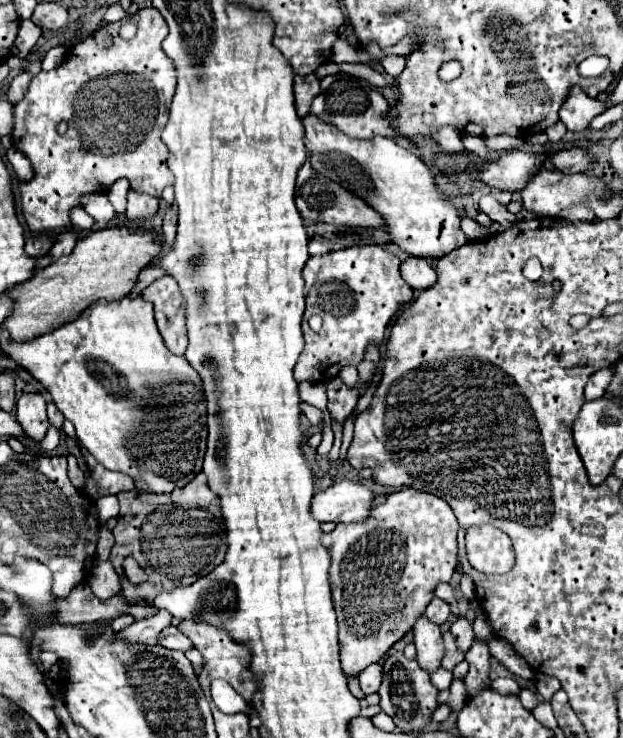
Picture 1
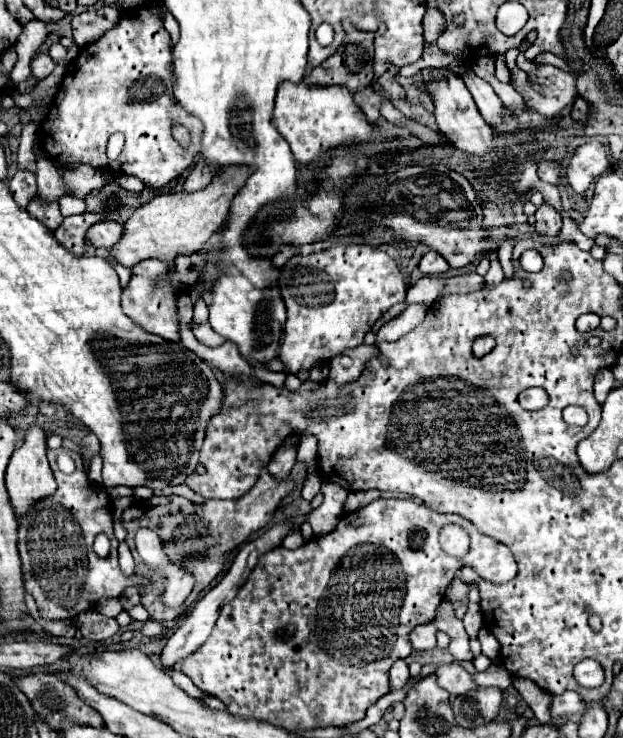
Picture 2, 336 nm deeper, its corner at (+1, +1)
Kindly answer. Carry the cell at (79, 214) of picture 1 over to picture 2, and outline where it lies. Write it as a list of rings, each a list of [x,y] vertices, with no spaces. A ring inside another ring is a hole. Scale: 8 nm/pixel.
[[[35,196],[29,206],[27,206],[27,212],[31,216],[35,216],[37,220],[41,220],[51,232],[63,222],[63,216],[59,212],[59,204],[57,202],[43,202],[39,196]]]

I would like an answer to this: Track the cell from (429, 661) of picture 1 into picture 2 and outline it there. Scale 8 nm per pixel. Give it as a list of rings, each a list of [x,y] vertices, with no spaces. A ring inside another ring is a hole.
[[[439,662],[437,670],[437,684],[445,688],[449,694],[469,694],[477,688],[477,684],[471,680],[471,674],[459,664],[459,662]]]

